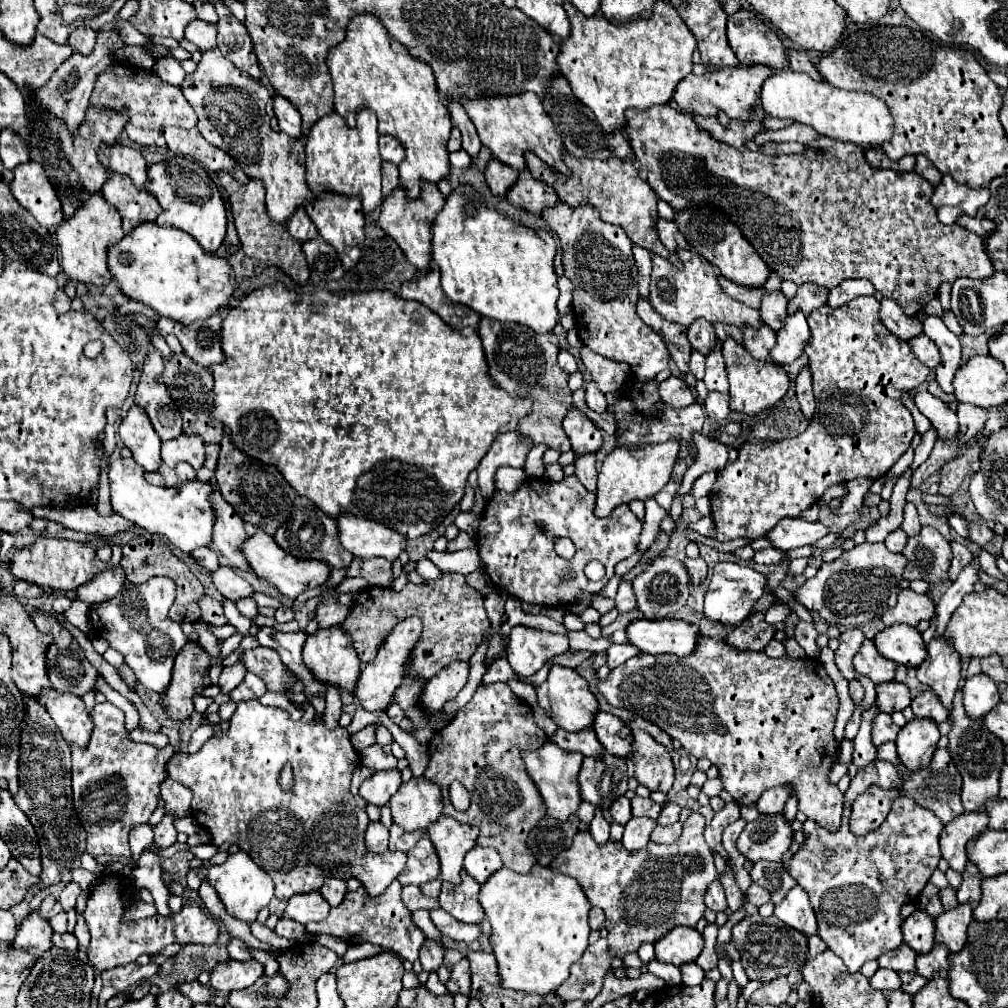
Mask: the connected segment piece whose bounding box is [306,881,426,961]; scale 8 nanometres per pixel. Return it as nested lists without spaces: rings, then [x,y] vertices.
[[[394,881],[378,897],[366,895],[366,889],[360,887],[356,891],[346,893],[344,901],[338,907],[332,907],[330,915],[322,923],[308,923],[306,929],[312,935],[328,933],[328,935],[340,937],[348,945],[358,945],[362,941],[368,941],[372,945],[388,945],[388,949],[396,951],[400,957],[404,957],[408,961],[416,961],[420,945],[424,943],[426,937],[412,921],[412,911],[402,903],[400,893],[402,893],[402,885],[398,881]]]

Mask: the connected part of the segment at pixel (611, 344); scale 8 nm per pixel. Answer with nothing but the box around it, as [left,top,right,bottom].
[542,203,668,383]

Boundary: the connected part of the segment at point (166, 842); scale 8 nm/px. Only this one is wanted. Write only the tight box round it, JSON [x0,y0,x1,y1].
[154,815,178,849]

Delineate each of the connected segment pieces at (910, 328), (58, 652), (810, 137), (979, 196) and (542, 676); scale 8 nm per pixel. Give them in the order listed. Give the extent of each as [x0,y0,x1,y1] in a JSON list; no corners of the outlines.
[[880,299,922,341],[46,635,98,695],[756,123,814,143],[930,175,990,217],[517,664,552,686]]

